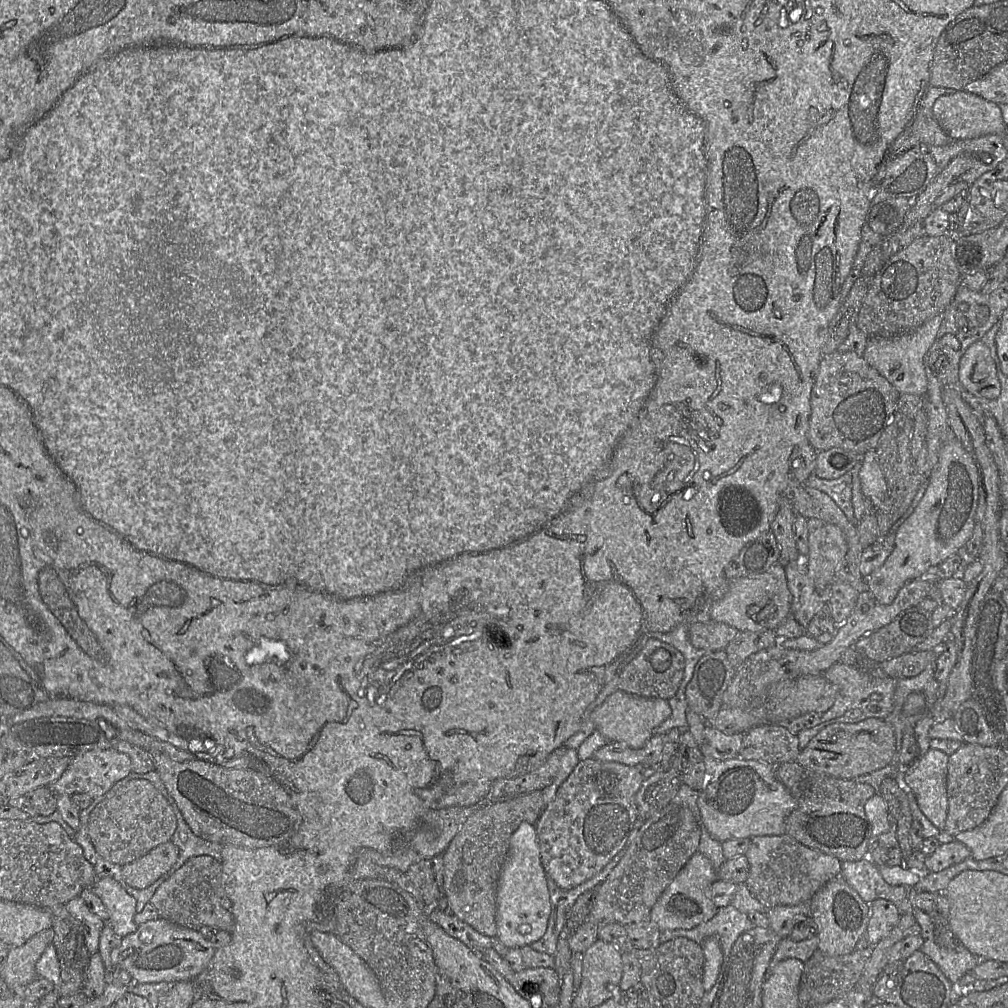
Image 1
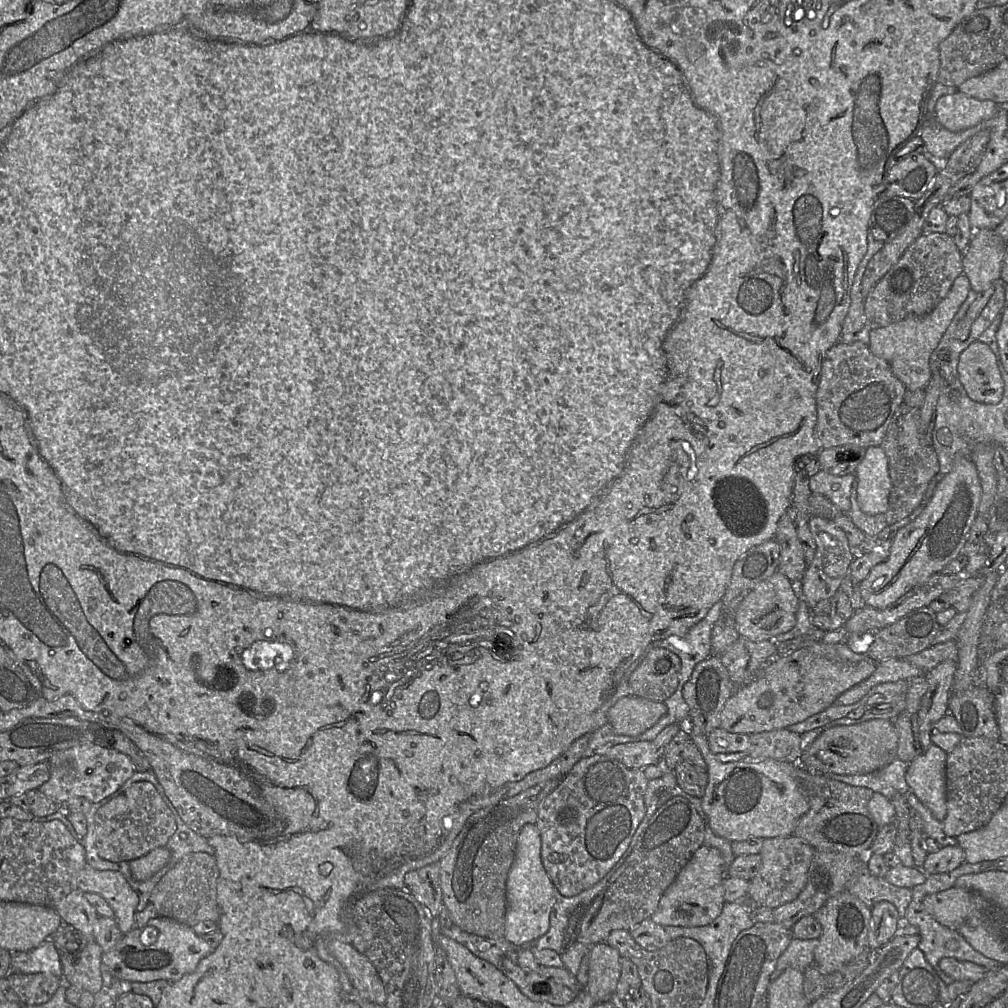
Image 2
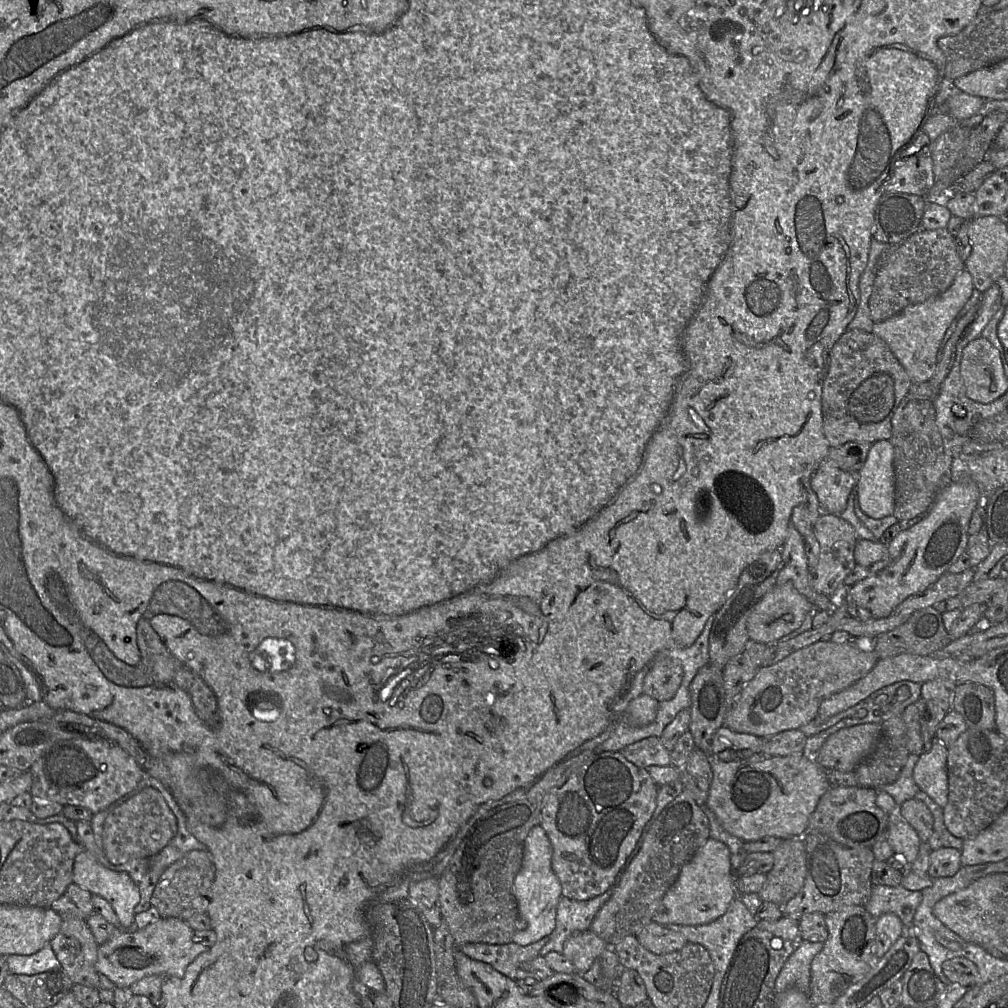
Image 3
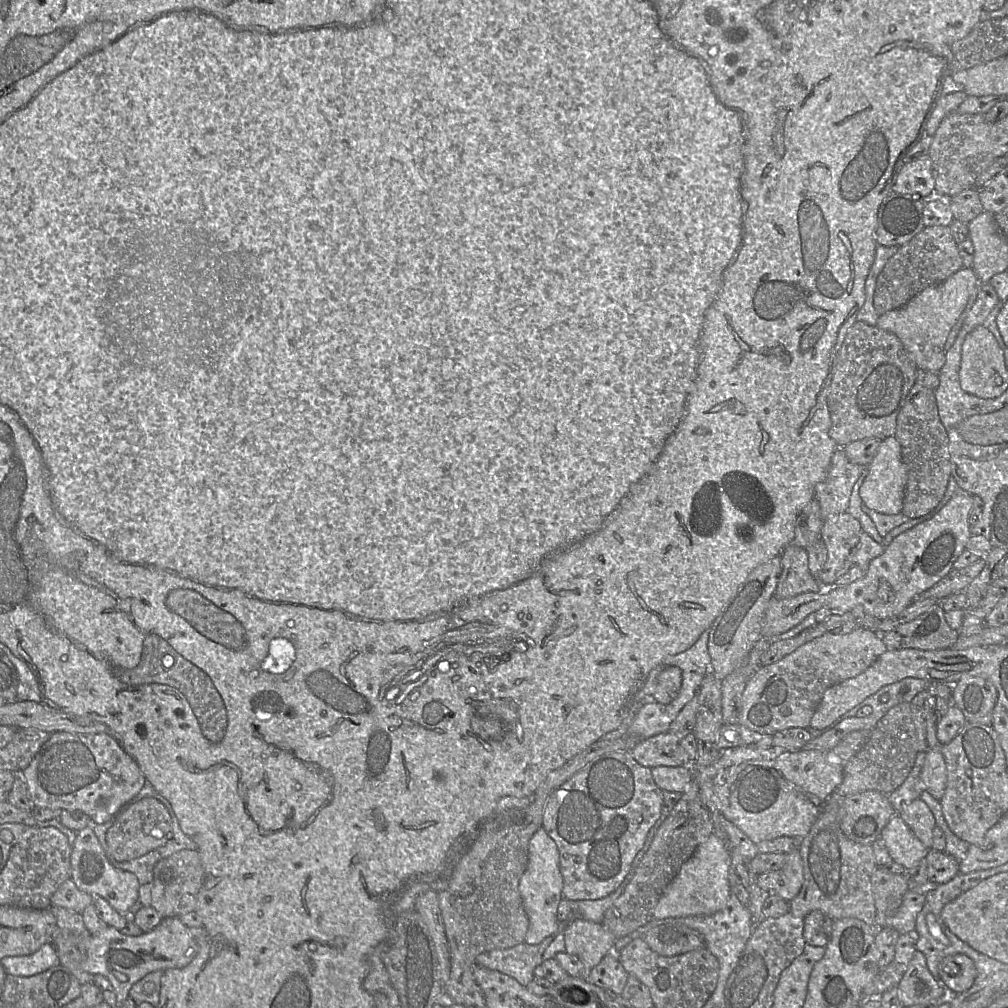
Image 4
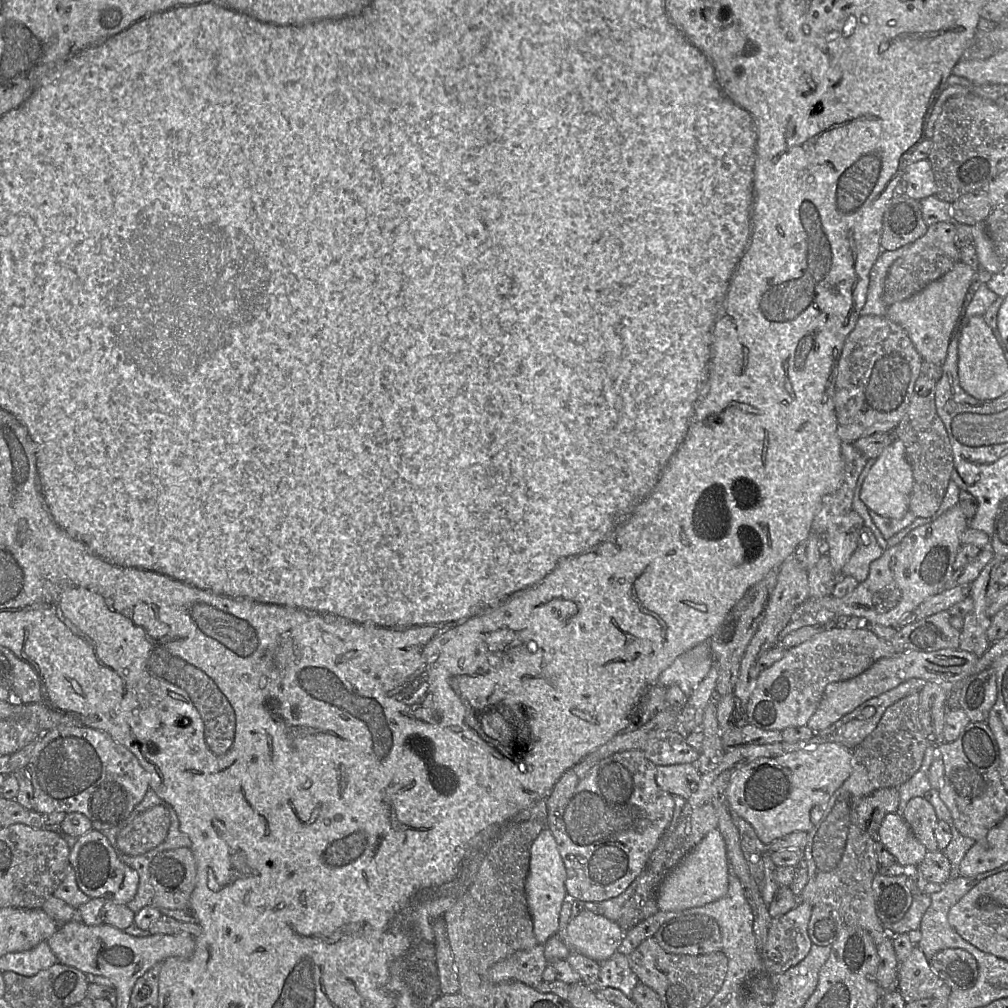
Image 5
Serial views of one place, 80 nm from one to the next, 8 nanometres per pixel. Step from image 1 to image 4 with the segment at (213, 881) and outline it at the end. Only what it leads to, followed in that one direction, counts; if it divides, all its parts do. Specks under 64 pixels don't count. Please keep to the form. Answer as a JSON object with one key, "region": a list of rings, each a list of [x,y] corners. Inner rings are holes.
{"region":[[[182,849],[158,861],[153,868],[151,906],[162,918],[178,917],[195,911],[197,894],[202,886],[204,870],[197,850]]]}

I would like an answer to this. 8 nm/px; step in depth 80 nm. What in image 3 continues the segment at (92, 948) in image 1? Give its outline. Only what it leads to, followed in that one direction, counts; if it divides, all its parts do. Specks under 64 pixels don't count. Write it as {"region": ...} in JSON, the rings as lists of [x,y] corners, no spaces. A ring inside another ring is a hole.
{"region":[[[71,883],[64,894],[55,900],[51,908],[61,916],[74,916],[86,920],[93,912],[92,894]]]}

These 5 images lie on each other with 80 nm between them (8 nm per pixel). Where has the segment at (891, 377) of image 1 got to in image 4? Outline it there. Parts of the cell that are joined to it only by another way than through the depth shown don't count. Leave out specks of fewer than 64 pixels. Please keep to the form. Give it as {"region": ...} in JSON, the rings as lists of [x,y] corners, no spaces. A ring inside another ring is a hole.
{"region":[[[962,267],[943,282],[925,288],[904,306],[879,316],[876,326],[900,339],[918,369],[939,373],[946,360],[945,343],[949,332],[965,309],[970,294],[979,287],[973,269]]]}

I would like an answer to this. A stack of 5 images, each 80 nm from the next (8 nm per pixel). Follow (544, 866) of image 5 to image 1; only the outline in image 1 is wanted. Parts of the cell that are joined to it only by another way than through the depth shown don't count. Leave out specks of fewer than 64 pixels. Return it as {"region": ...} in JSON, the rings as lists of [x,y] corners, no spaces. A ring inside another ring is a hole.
{"region":[[[522,822],[510,837],[508,853],[498,880],[496,905],[496,938],[505,948],[530,946],[545,934],[551,902],[535,825]]]}

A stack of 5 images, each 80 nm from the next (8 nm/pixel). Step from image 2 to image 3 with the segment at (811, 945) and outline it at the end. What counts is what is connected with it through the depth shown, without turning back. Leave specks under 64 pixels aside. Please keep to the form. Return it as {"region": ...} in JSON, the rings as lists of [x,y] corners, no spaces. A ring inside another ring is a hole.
{"region":[[[802,941],[800,946],[789,956],[783,965],[776,981],[776,995],[787,989],[795,988],[808,996],[811,963],[823,949],[821,942]]]}

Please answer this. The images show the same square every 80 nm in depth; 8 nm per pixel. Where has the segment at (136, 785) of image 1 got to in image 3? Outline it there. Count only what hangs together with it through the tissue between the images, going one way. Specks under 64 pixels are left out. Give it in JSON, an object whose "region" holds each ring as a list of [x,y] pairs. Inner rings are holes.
{"region":[[[145,787],[114,808],[103,825],[102,843],[107,859],[115,865],[151,857],[162,850],[177,833],[177,820],[161,793]]]}

